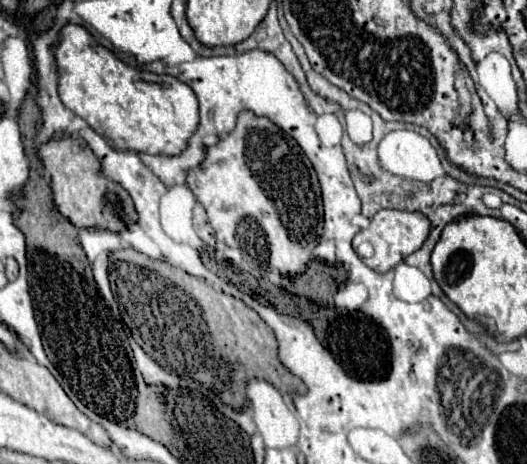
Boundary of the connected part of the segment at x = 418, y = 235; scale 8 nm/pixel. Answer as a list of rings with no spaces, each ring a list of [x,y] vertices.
[[[382,209],[372,217],[370,225],[354,237],[352,247],[354,247],[354,251],[360,253],[362,261],[370,269],[374,269],[378,273],[386,273],[392,267],[396,267],[402,259],[406,259],[406,255],[420,249],[428,237],[428,233],[430,233],[430,221],[428,221],[428,217],[424,217],[424,213]]]

